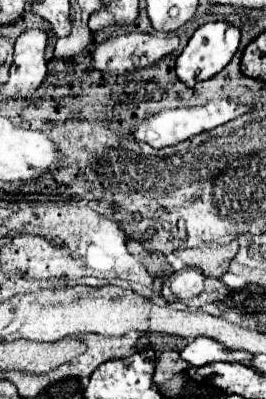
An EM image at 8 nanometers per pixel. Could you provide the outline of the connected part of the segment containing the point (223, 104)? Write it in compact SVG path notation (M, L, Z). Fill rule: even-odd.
M216 99L216 101L206 101L204 105L194 105L194 107L176 107L176 109L160 109L156 113L146 115L138 127L134 129L134 137L138 141L144 141L148 145L152 145L154 149L162 149L168 145L176 145L184 139L190 139L192 135L198 135L202 131L210 131L222 123L228 123L232 119L236 119L238 115L244 115L246 111L250 111L250 105L240 105L228 99Z

